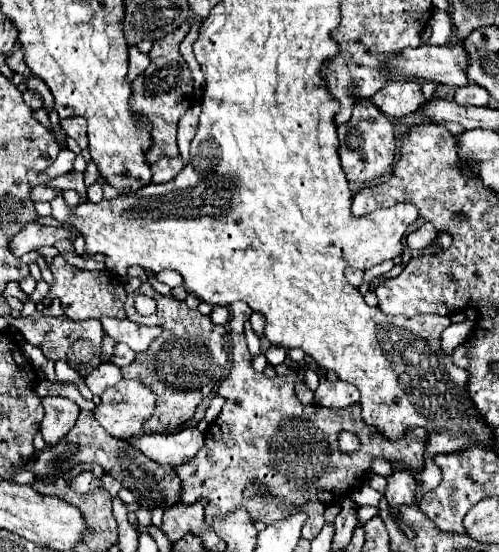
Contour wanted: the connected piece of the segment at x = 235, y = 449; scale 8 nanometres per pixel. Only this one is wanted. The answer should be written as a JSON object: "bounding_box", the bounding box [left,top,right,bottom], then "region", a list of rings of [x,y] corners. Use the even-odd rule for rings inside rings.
{"bounding_box":[176,302,424,524],"region":[[[232,302],[228,306],[230,310],[230,336],[232,336],[232,370],[230,374],[220,382],[218,394],[226,400],[220,416],[216,418],[216,428],[214,422],[206,430],[204,446],[202,450],[186,462],[186,466],[178,466],[176,474],[182,478],[182,502],[190,504],[198,498],[210,498],[210,506],[206,508],[206,516],[212,518],[226,518],[238,508],[244,508],[250,518],[260,520],[264,524],[272,524],[276,520],[284,520],[290,516],[288,508],[278,508],[270,510],[270,502],[284,502],[286,506],[300,506],[304,502],[326,502],[326,504],[340,504],[344,496],[348,496],[358,484],[370,474],[372,460],[382,456],[386,458],[394,468],[402,466],[412,472],[420,472],[424,468],[424,434],[422,430],[414,430],[414,434],[398,440],[398,442],[386,442],[372,426],[366,426],[362,416],[360,416],[360,404],[352,404],[346,410],[326,410],[322,406],[304,406],[294,394],[294,380],[296,374],[290,376],[276,376],[268,378],[262,372],[256,372],[252,368],[252,354],[250,354],[244,333],[244,326],[252,314],[250,306],[246,302]],[[342,430],[354,432],[360,438],[360,448],[356,452],[342,452],[338,446],[338,434]],[[248,486],[256,488],[266,488],[266,496],[256,496],[252,500],[242,498],[244,490]]]}

